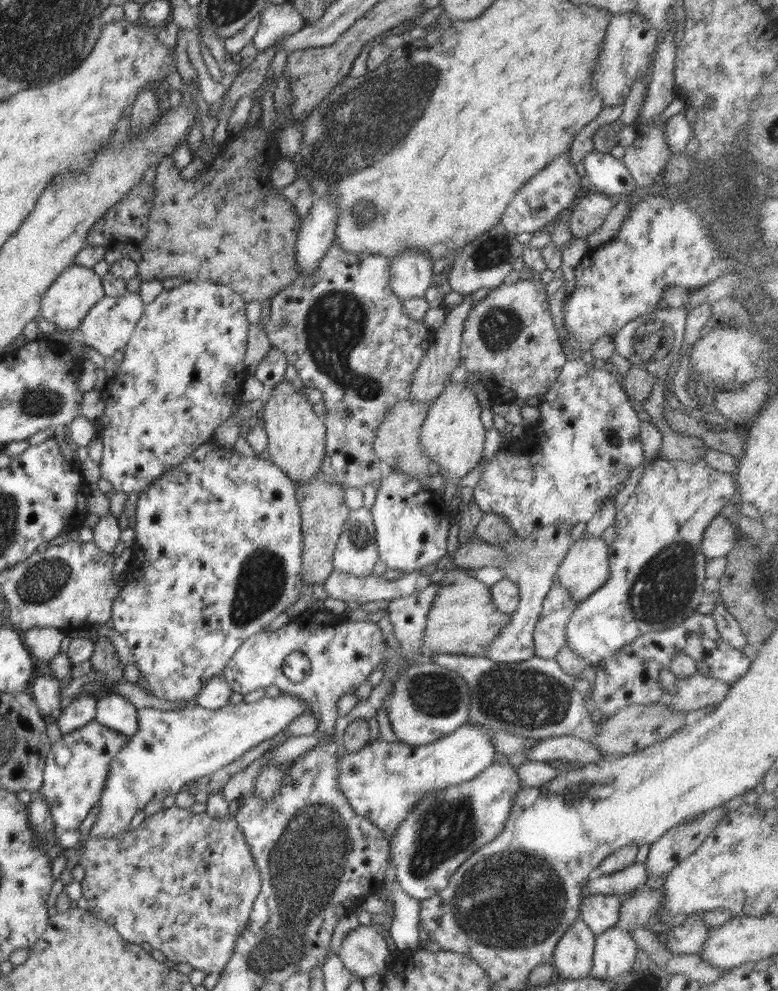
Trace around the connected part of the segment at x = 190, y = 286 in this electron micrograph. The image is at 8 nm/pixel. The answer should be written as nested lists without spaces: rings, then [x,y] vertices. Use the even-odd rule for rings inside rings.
[[[191,281],[183,283],[177,288],[163,290],[163,292],[150,304],[144,305],[144,310],[140,320],[136,323],[133,333],[124,348],[124,360],[119,365],[116,374],[109,376],[105,390],[101,393],[105,402],[104,414],[95,421],[96,435],[102,438],[103,455],[99,464],[101,477],[106,478],[113,488],[113,492],[130,492],[142,494],[144,490],[150,488],[151,482],[159,479],[168,469],[179,465],[188,458],[203,442],[214,436],[214,430],[232,416],[234,406],[241,401],[243,386],[250,373],[244,365],[247,350],[248,320],[246,319],[246,303],[234,290],[228,286],[212,283],[211,281]]]

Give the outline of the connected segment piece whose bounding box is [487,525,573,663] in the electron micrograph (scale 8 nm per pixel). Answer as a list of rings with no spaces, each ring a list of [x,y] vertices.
[[[570,525],[536,526],[526,538],[514,538],[504,549],[508,551],[509,561],[502,565],[505,578],[519,586],[519,603],[505,626],[489,646],[487,657],[497,663],[518,663],[535,655],[533,632],[542,610],[544,597],[557,581],[556,574],[561,562],[570,550]]]

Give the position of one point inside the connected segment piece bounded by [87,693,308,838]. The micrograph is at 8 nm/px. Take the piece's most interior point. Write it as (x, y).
(171, 748)

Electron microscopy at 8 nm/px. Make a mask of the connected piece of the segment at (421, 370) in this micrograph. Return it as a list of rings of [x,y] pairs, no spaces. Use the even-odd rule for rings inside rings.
[[[466,295],[458,306],[449,309],[446,320],[444,320],[442,326],[433,331],[432,346],[426,350],[422,362],[416,367],[415,375],[411,378],[409,400],[412,403],[435,400],[443,391],[447,378],[451,376],[455,368],[461,366],[460,346],[464,323],[479,296],[480,295]]]

